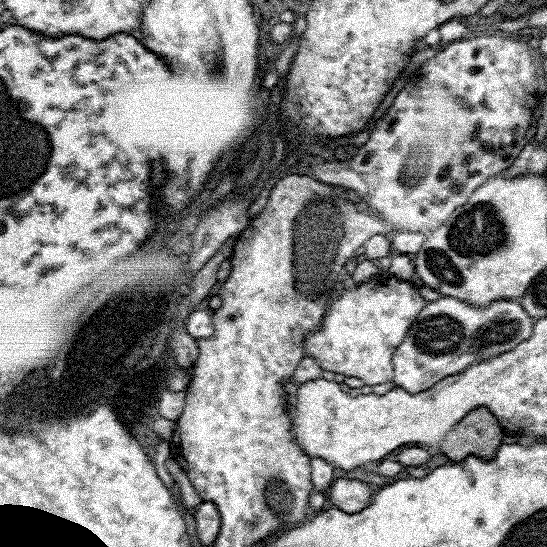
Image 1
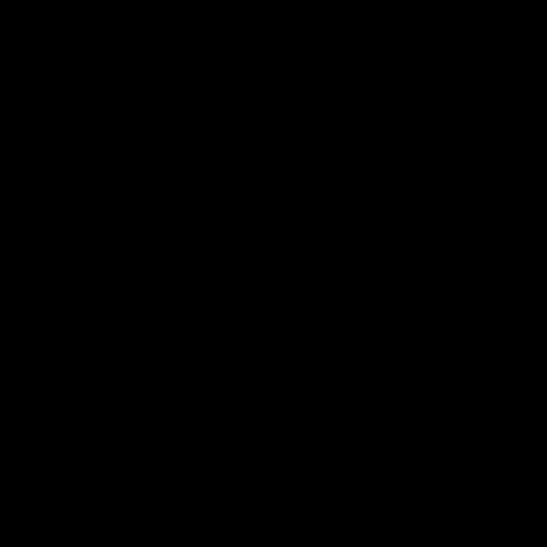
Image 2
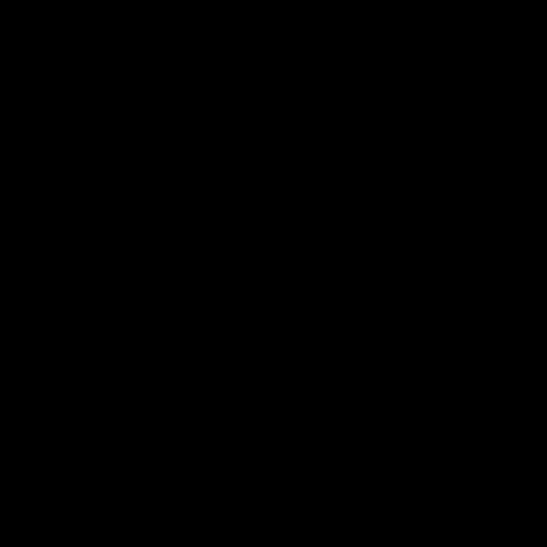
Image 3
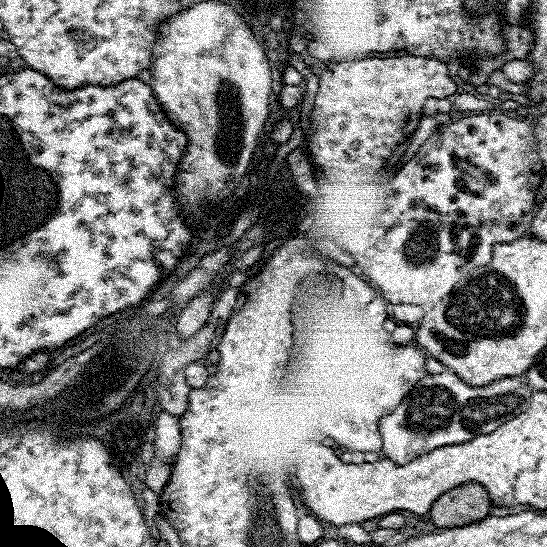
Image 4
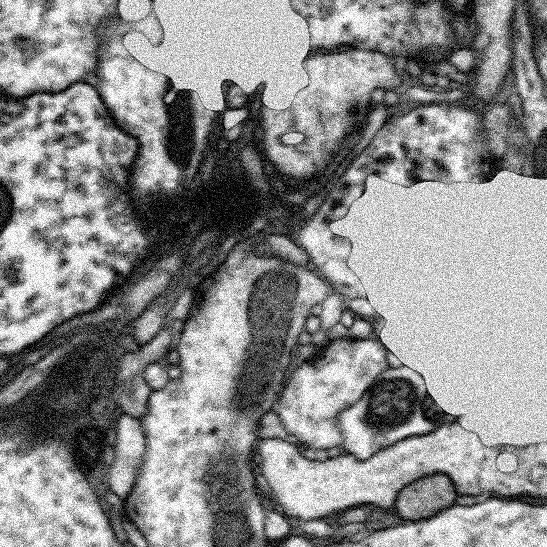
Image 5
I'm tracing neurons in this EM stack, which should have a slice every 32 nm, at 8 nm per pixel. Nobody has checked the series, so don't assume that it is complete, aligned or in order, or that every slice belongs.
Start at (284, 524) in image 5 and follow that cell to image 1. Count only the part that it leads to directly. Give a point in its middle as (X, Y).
(322, 473)

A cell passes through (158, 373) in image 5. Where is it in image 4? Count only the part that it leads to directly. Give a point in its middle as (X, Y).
(197, 376)

